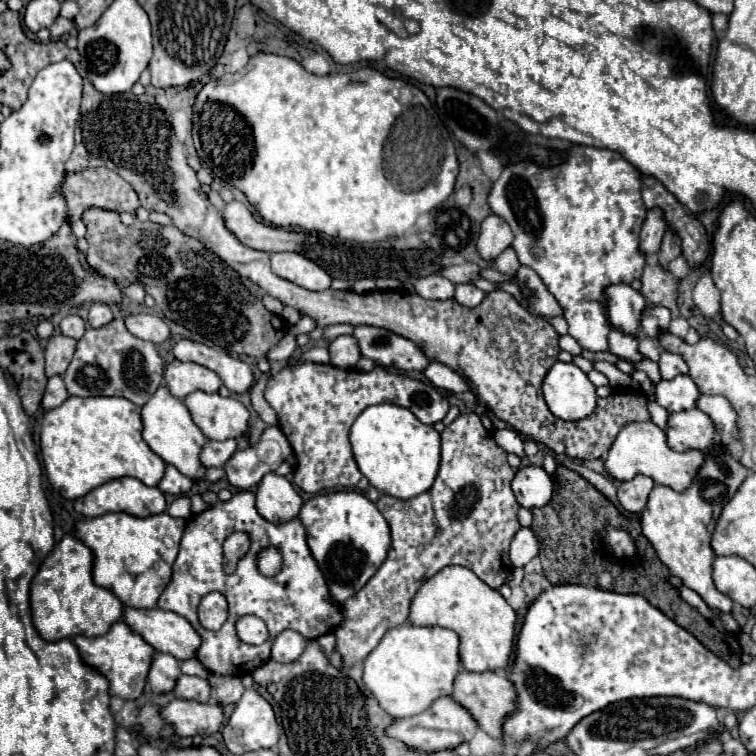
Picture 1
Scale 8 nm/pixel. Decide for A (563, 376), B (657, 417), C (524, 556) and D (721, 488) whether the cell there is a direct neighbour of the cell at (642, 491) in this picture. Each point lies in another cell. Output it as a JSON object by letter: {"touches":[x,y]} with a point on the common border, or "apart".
{"A":"apart","B":"apart","C":"apart","D":{"touches":[647,498]}}

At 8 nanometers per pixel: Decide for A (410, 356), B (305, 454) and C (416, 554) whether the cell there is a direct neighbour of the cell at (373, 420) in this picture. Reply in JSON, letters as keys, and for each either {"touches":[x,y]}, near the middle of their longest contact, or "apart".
{"A":"apart","B":{"touches":[356,418]},"C":{"touches":[430,486]}}

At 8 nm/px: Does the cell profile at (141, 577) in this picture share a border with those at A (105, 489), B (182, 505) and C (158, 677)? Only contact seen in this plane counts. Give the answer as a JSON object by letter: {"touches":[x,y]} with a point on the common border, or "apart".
{"A":{"touches":[126,513]},"B":{"touches":[175,517]},"C":"apart"}

